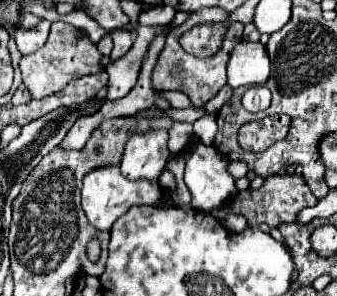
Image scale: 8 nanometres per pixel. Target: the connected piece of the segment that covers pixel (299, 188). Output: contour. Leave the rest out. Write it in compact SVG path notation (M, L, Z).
M271 175L271 177L267 177L267 181L259 189L241 191L237 195L237 201L229 203L229 207L223 207L221 211L213 211L213 215L217 219L223 219L225 213L239 213L239 215L249 219L251 227L267 223L273 229L281 223L297 221L299 211L305 209L305 207L313 207L313 205L317 205L317 199L309 191L309 187L307 187L307 183L303 181L301 175Z

